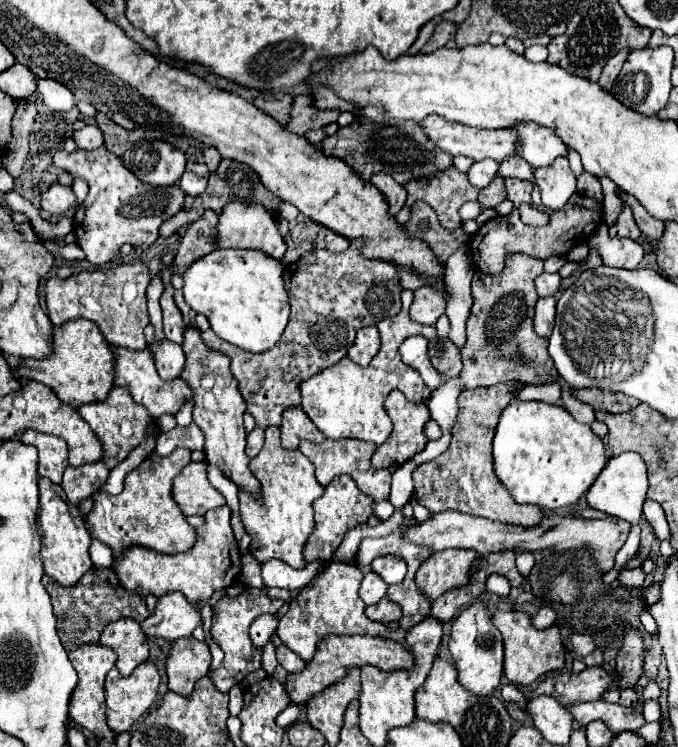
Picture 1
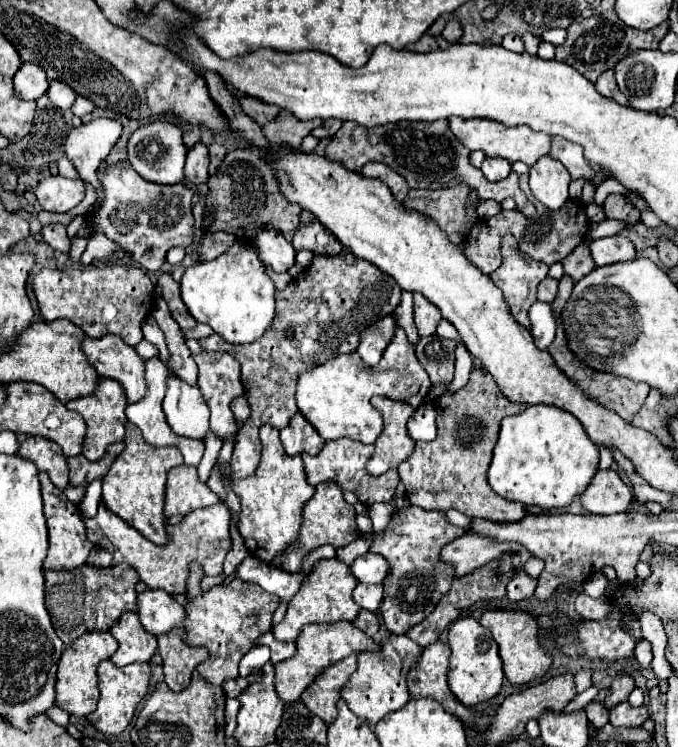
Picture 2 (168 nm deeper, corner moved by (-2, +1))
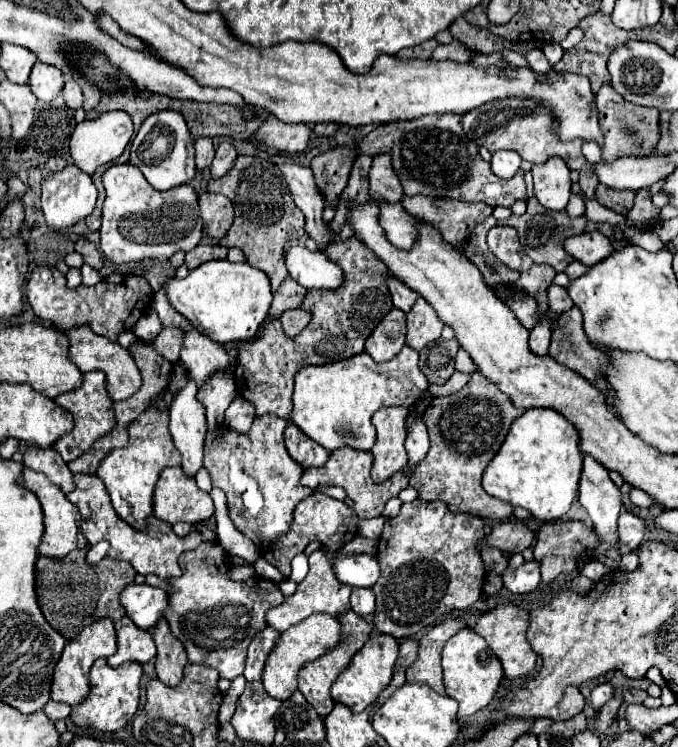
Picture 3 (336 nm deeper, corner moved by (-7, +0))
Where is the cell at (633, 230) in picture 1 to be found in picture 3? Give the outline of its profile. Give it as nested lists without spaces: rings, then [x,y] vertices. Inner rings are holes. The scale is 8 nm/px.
[[[603,185],[597,187],[595,195],[601,205],[613,209],[619,215],[627,215],[627,211],[631,211],[633,201],[635,201],[635,191],[615,191],[615,189],[603,187]]]

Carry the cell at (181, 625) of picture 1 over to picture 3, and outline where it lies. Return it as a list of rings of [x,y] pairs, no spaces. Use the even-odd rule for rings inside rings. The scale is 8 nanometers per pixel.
[[[131,583],[121,593],[121,605],[139,629],[149,631],[159,619],[163,619],[163,611],[169,607],[169,597],[159,587],[151,587],[147,583]]]

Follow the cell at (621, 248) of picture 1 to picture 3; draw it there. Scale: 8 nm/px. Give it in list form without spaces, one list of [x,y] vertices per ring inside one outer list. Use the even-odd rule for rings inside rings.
[[[589,231],[589,233],[569,237],[565,241],[565,249],[577,261],[581,261],[583,265],[589,265],[589,267],[601,263],[603,259],[607,259],[607,255],[611,255],[615,251],[611,239],[607,239],[599,231]]]

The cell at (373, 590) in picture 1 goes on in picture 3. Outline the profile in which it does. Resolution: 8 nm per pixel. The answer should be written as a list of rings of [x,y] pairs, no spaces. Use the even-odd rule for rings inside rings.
[[[353,589],[351,609],[361,617],[371,615],[375,611],[375,593],[371,589]]]

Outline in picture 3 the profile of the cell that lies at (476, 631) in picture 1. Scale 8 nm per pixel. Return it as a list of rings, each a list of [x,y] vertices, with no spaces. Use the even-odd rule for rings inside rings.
[[[463,627],[457,635],[447,641],[443,649],[443,681],[449,697],[459,703],[459,717],[469,717],[479,709],[487,707],[503,679],[503,669],[495,653],[487,647],[487,641],[481,635],[475,635],[471,627]]]

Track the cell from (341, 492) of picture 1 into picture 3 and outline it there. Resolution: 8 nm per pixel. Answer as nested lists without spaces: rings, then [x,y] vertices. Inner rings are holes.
[[[321,491],[313,493],[311,497],[303,499],[297,507],[295,507],[295,513],[293,513],[293,523],[291,523],[291,529],[289,533],[281,535],[277,541],[273,541],[269,545],[269,549],[263,553],[263,557],[271,563],[271,565],[277,565],[279,571],[289,577],[291,573],[291,559],[299,553],[305,551],[305,547],[311,543],[311,541],[319,541],[323,543],[329,551],[337,551],[341,549],[345,543],[353,541],[355,535],[357,535],[357,521],[359,517],[355,515],[355,511],[351,507],[347,507],[343,501],[337,501]]]

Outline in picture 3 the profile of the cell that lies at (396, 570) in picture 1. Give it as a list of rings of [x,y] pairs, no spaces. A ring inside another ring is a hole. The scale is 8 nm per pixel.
[[[373,555],[331,557],[337,579],[351,587],[373,587],[379,579],[379,563]]]

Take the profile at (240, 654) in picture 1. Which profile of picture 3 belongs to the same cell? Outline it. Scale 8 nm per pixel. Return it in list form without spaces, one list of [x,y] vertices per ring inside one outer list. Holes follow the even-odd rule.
[[[217,543],[201,545],[183,553],[179,557],[179,565],[183,575],[169,581],[173,585],[173,595],[169,595],[169,609],[163,617],[169,621],[173,635],[185,645],[189,663],[215,667],[223,679],[233,681],[245,669],[247,645],[255,633],[267,627],[267,611],[283,603],[279,585],[263,577],[231,581],[227,555]]]

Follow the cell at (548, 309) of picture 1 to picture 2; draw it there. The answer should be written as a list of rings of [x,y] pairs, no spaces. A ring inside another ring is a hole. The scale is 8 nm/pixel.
[[[534,302],[530,306],[530,332],[532,332],[536,348],[540,350],[546,350],[548,344],[554,340],[556,322],[550,312],[550,304]]]

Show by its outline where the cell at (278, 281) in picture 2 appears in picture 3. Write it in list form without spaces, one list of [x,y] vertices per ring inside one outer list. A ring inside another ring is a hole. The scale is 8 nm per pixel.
[[[239,155],[235,159],[235,167],[223,175],[223,179],[209,181],[209,191],[227,195],[235,205],[235,221],[219,245],[239,247],[245,253],[247,263],[265,271],[271,279],[271,287],[277,289],[279,285],[273,285],[273,269],[277,267],[283,251],[289,247],[289,241],[295,241],[305,233],[305,217],[295,205],[277,165],[259,155]]]

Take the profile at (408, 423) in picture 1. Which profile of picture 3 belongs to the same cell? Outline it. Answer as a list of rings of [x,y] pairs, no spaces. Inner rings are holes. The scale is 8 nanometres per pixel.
[[[381,407],[373,415],[373,425],[377,427],[377,441],[371,449],[375,457],[371,477],[375,483],[389,479],[393,473],[401,471],[409,461],[405,451],[407,415],[407,407]]]

